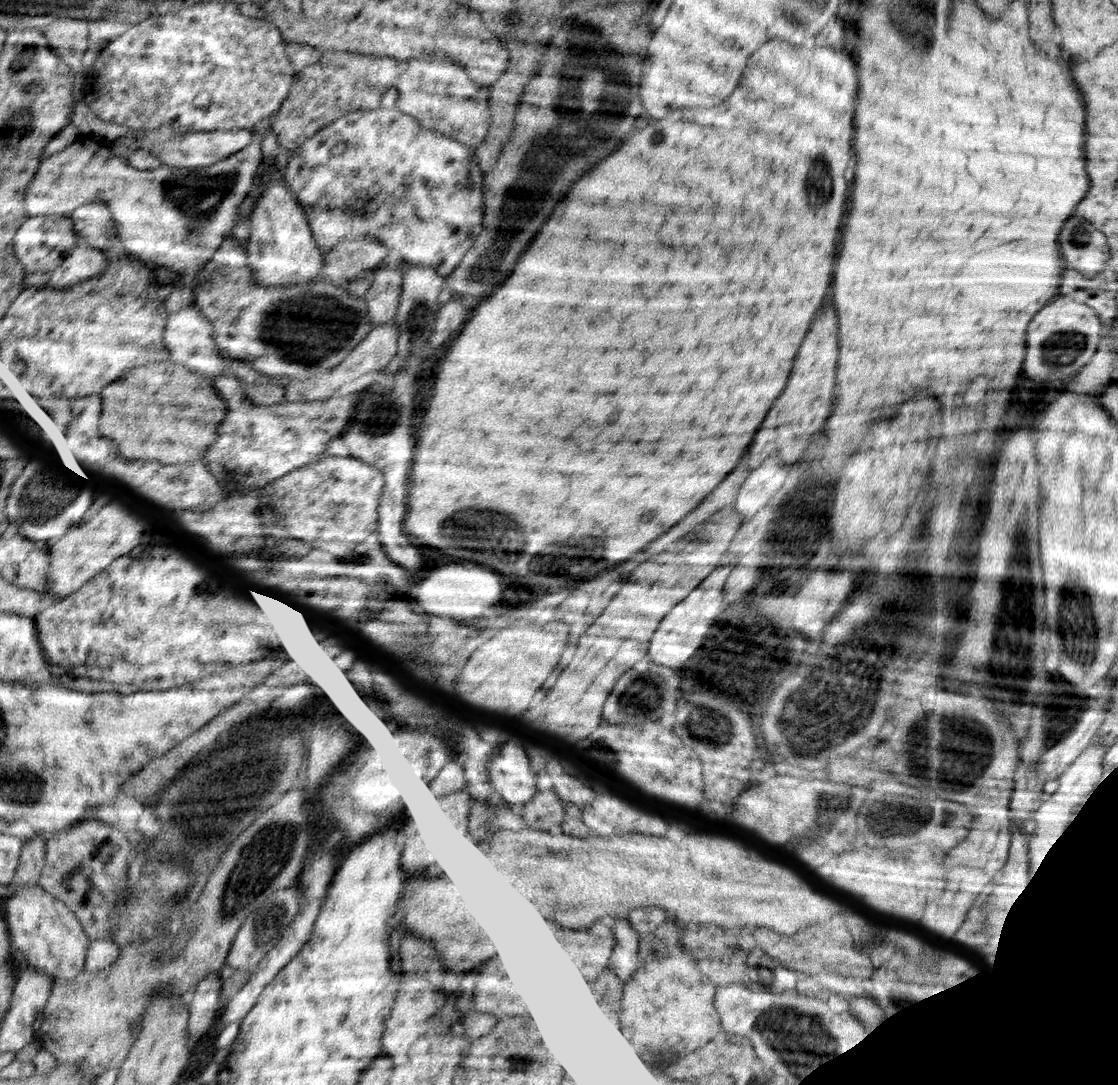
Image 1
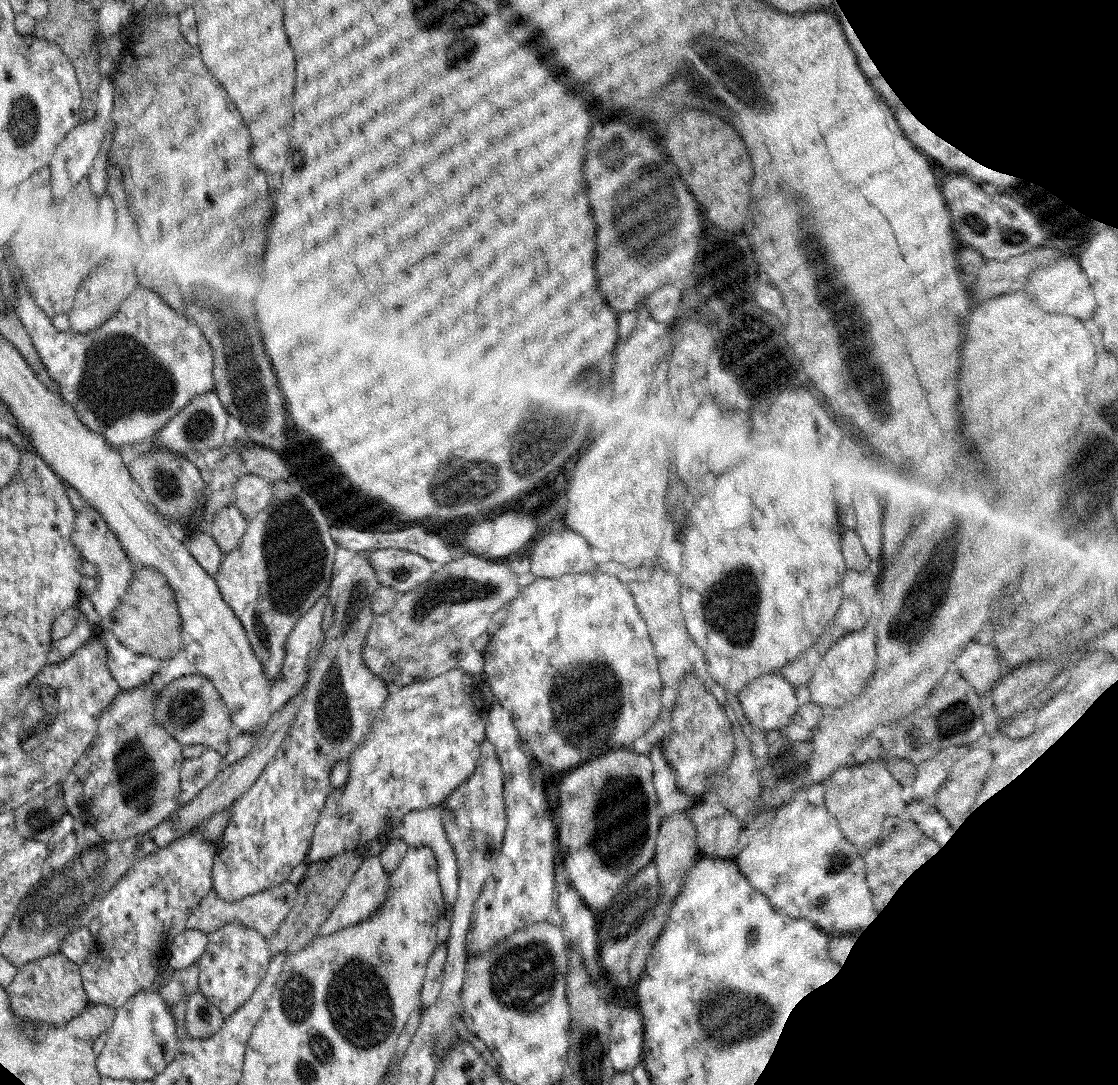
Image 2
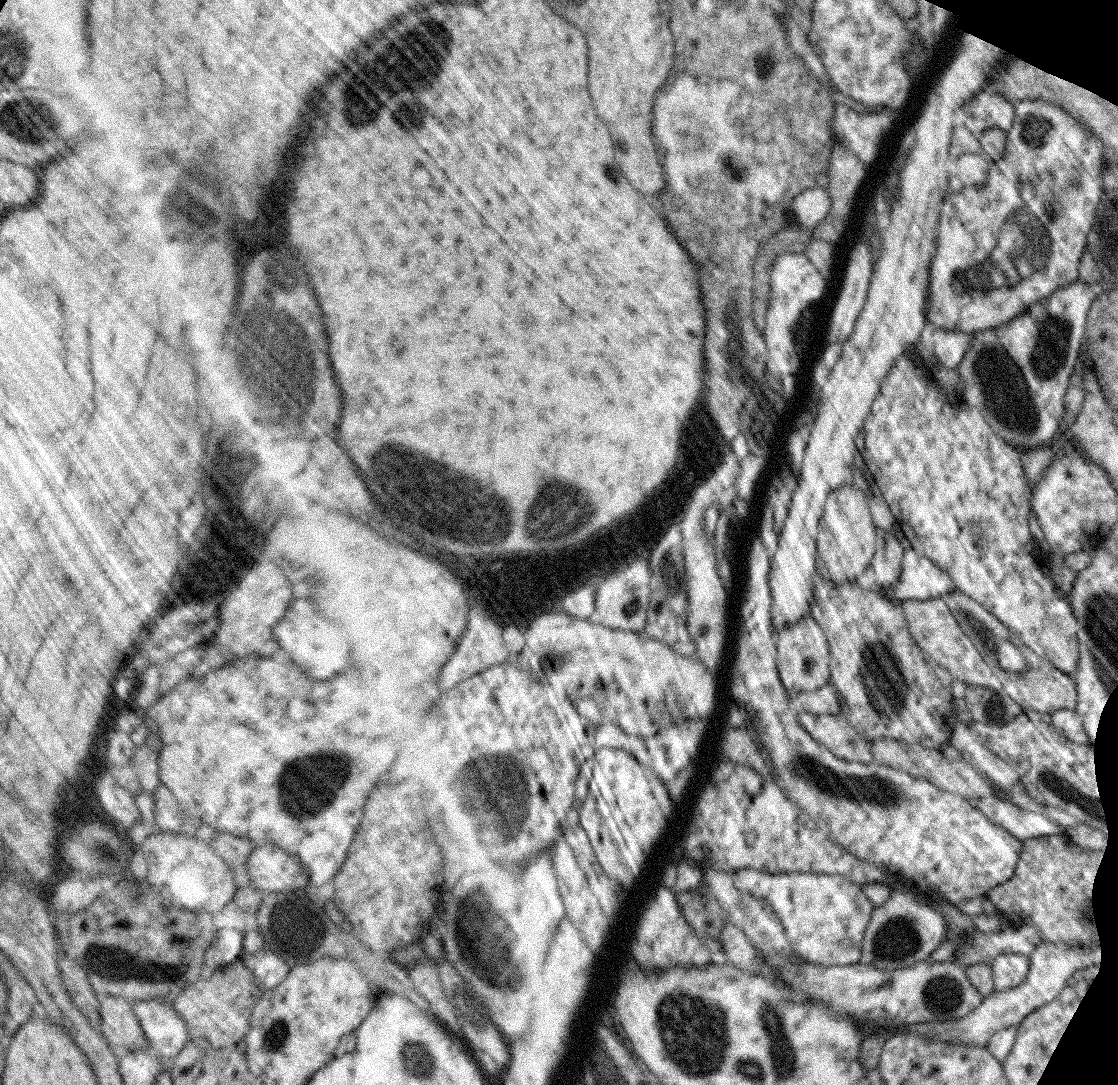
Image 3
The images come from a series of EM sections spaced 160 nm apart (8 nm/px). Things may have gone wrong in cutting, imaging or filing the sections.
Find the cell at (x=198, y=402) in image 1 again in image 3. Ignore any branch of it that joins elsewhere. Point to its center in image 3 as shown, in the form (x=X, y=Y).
(x=845, y=545)

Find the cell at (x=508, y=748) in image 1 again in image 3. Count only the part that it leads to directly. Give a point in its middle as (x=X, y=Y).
(x=272, y=871)

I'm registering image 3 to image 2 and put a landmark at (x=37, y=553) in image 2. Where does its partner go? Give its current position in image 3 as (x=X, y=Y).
(x=916, y=467)

